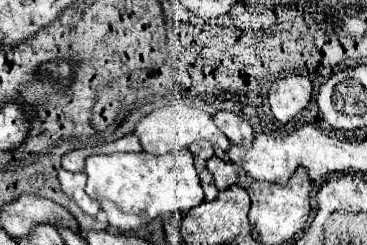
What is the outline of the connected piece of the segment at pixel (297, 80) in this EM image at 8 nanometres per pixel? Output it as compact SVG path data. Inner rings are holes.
M288 75L276 81L270 89L270 107L280 123L288 123L294 115L306 109L312 97L312 83L302 75Z

